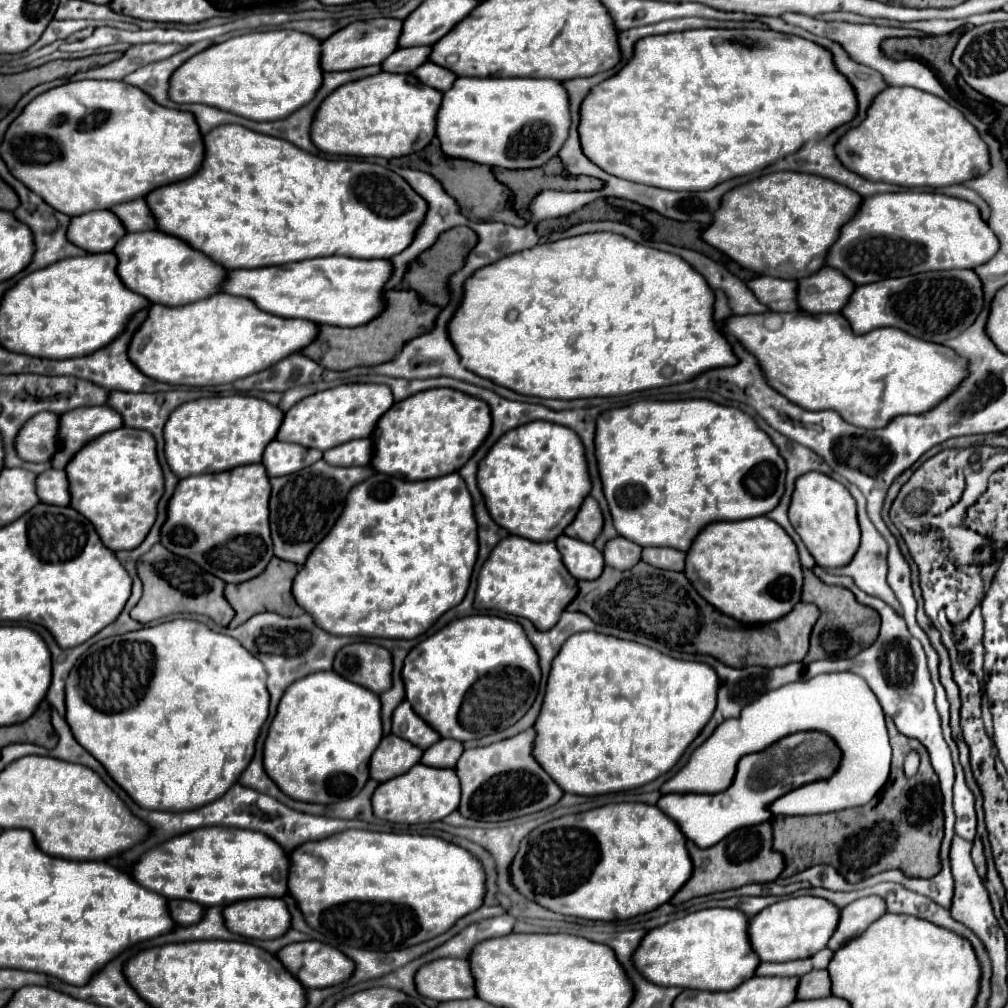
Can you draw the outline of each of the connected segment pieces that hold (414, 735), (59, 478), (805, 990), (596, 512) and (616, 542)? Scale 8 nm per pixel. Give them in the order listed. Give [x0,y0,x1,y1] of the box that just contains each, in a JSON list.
[[392,700,440,750],[36,468,70,506],[796,970,830,998],[564,496,604,544],[604,536,642,570]]

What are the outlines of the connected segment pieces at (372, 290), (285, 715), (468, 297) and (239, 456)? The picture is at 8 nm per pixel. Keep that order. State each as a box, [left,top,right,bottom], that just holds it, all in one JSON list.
[[226,258,390,326],[264,670,382,804],[448,232,736,400],[164,396,284,478]]

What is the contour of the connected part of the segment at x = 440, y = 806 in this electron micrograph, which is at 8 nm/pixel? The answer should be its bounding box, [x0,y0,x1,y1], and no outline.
[372,764,460,824]

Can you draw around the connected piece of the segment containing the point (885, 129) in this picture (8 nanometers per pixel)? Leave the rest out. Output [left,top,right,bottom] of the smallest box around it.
[834,86,990,188]

